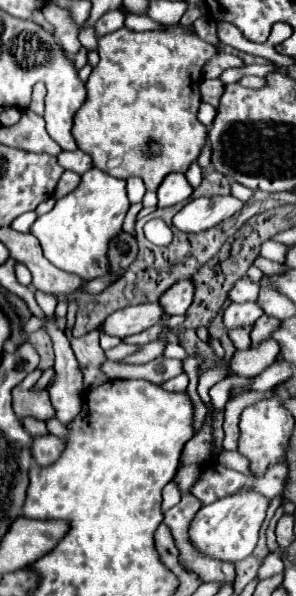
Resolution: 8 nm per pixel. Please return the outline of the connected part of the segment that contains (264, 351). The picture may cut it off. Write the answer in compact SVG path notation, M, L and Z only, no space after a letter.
M274 338L264 340L256 348L250 346L250 340L244 340L232 358L232 370L238 376L258 376L274 362L278 352L280 352L280 344Z

